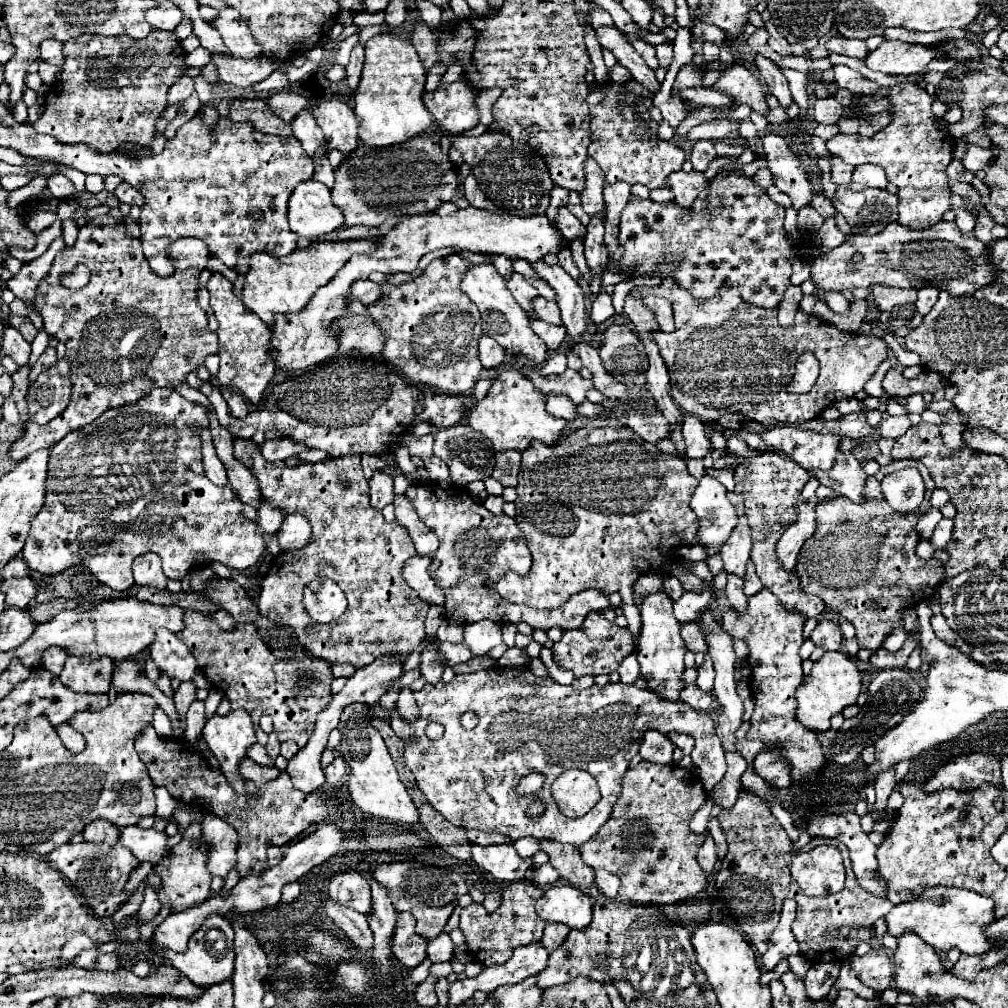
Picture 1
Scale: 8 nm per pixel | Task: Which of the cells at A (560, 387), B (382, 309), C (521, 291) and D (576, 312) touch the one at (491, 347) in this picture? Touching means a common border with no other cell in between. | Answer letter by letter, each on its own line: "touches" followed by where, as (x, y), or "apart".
A: apart
B: touches (477, 352)
C: apart
D: apart

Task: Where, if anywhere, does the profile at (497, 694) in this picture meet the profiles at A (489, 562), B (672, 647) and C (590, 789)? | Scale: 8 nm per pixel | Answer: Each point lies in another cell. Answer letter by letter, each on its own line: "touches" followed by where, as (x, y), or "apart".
A: apart
B: touches (662, 698)
C: touches (556, 802)

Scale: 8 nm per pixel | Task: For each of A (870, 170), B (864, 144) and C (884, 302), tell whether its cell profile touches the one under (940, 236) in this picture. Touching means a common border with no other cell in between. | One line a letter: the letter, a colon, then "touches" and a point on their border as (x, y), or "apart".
A: apart
B: touches (917, 228)
C: touches (893, 286)

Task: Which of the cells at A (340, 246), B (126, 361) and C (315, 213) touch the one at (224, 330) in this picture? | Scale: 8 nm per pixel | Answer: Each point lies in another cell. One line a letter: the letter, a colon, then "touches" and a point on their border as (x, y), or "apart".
A: touches (254, 312)
B: touches (217, 342)
C: apart

